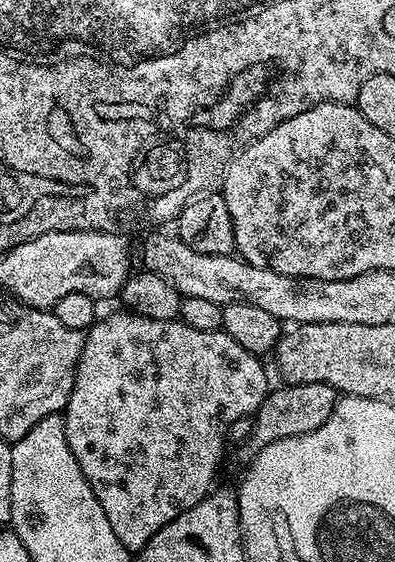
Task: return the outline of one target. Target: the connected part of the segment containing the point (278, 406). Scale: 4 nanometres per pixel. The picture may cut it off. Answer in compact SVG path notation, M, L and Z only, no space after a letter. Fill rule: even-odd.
M280 384L273 389L262 404L256 409L252 418L252 431L245 442L235 447L236 458L241 467L246 468L272 442L277 442L290 436L302 436L306 432L314 432L314 428L322 428L326 420L334 412L338 401L338 392L330 388L330 384Z

